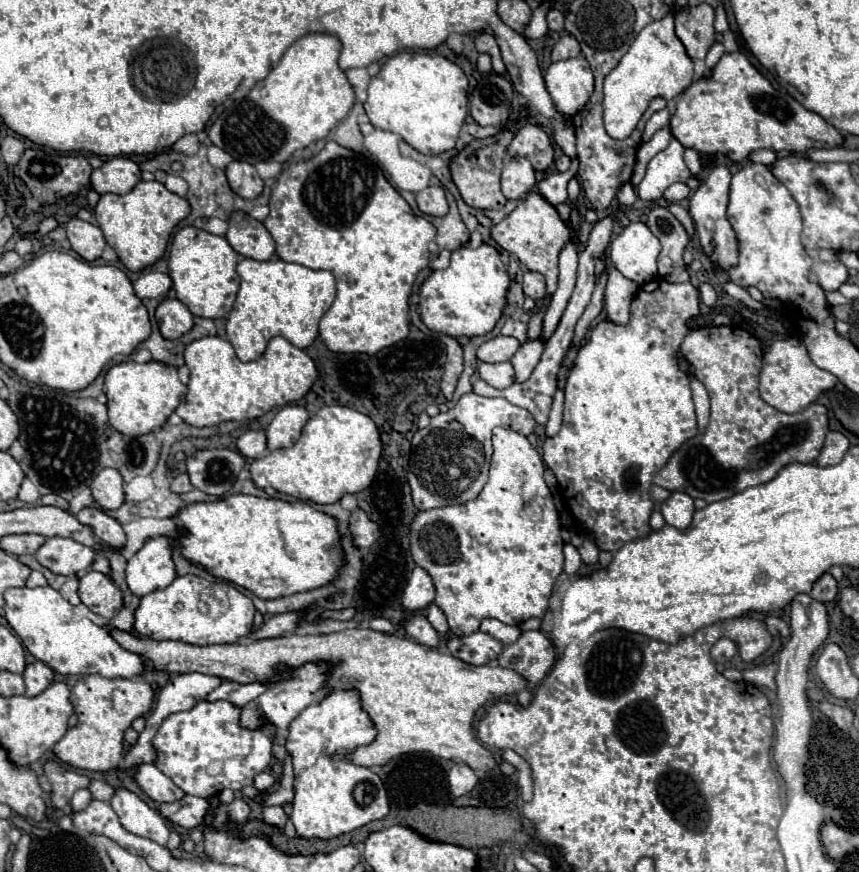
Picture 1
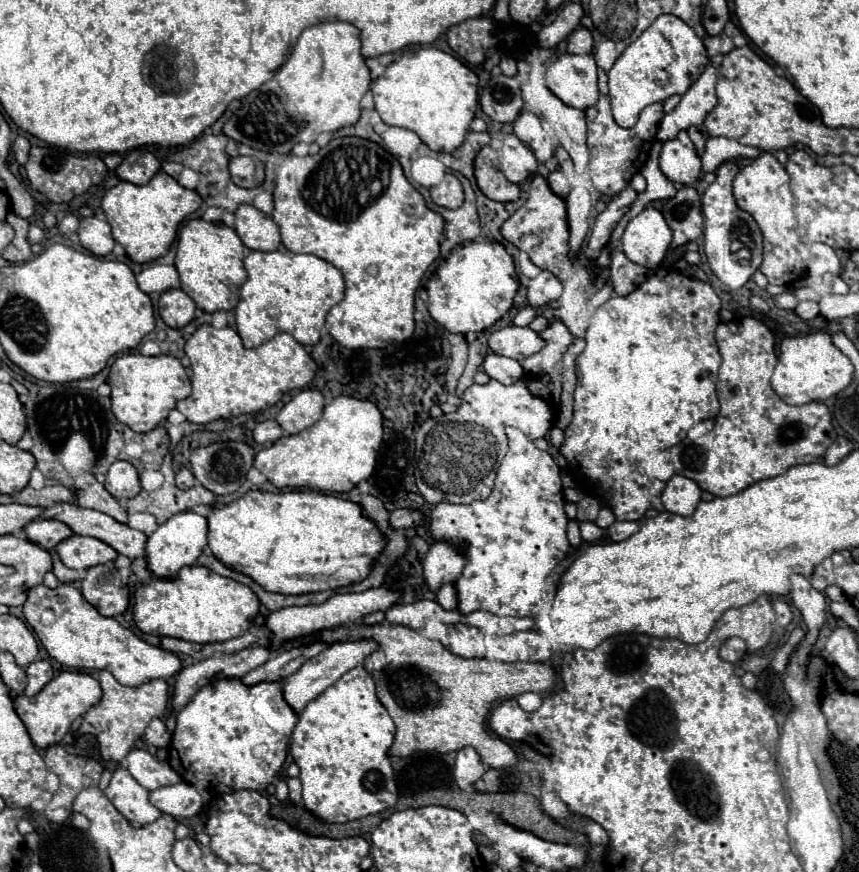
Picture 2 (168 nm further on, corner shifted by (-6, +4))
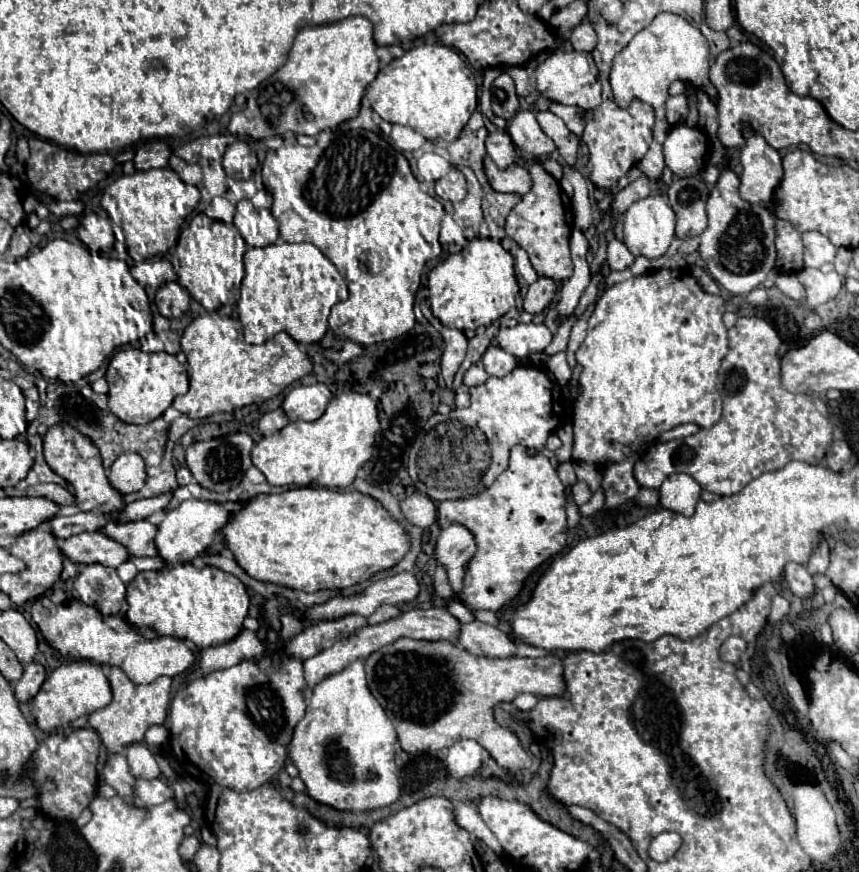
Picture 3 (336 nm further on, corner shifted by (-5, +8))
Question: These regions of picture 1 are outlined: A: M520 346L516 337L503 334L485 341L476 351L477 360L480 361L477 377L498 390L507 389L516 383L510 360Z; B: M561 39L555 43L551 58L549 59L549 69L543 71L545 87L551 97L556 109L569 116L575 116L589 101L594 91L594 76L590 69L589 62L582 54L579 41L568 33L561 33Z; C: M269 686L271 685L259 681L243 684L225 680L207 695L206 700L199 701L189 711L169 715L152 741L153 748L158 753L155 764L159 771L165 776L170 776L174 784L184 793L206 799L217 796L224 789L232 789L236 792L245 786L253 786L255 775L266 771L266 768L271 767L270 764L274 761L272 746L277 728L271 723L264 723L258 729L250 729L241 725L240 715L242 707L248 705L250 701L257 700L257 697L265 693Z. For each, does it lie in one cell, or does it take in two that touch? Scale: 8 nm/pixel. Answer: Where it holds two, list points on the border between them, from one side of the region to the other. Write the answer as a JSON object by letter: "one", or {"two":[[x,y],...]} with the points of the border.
{"A":{"two":[[509,361],[494,362],[480,362]]},"B":{"two":[[581,54],[570,59],[549,61]]},"C":{"two":[[205,700],[228,700],[241,708]]}}

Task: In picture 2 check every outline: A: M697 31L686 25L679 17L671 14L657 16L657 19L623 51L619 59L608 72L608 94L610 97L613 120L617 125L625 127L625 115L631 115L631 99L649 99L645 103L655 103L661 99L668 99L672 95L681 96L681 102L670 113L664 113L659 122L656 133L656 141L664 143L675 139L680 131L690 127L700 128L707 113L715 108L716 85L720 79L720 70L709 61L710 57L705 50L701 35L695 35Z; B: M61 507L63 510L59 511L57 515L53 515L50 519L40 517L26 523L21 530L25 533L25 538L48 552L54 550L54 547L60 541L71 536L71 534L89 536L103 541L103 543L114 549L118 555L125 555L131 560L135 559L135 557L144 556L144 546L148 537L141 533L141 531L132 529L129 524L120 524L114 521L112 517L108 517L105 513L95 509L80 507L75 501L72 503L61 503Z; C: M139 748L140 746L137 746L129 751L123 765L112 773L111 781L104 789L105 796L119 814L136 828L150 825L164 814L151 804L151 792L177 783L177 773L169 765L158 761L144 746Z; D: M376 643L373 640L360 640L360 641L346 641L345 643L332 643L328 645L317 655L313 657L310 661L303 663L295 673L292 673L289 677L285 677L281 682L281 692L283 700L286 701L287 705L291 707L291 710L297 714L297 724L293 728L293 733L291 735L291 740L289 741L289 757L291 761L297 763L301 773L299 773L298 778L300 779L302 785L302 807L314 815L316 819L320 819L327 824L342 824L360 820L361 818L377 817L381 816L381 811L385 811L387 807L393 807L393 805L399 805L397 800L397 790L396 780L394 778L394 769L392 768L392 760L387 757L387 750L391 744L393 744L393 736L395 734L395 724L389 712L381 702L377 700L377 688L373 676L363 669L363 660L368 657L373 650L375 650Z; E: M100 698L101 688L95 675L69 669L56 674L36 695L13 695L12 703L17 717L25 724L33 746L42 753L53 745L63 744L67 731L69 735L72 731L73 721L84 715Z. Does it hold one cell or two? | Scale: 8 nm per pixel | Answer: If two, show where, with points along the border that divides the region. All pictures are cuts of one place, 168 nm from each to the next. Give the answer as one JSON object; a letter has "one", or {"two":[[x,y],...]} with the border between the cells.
{"A":{"two":[[709,61],[695,79],[682,96]]},"B":{"two":[[50,518],[62,522],[71,533]]},"C":{"two":[[121,766],[140,784],[152,791]]},"D":{"two":[[361,666],[355,666],[347,670],[297,714]]},"E":"one"}

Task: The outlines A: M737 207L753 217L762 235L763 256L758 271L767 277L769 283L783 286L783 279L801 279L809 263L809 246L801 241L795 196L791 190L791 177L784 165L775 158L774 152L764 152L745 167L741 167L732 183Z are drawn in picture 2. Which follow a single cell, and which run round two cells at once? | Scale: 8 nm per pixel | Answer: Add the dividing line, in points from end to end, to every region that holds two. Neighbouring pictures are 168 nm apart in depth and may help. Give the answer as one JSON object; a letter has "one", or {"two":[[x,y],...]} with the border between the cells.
{"A":"one"}

